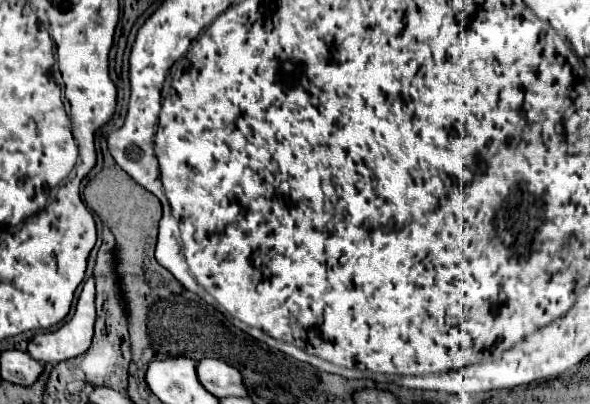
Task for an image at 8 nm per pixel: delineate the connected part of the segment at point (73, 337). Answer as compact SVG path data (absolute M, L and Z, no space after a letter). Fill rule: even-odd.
M88 278L84 282L84 288L80 292L80 298L78 298L78 304L76 304L76 314L66 322L62 324L60 328L52 330L52 332L38 332L30 342L28 342L28 352L32 354L34 360L38 362L62 362L62 360L68 360L68 358L74 358L78 354L84 354L88 348L90 348L90 342L92 342L92 334L94 334L94 318L96 318L96 310L94 310L94 278Z

